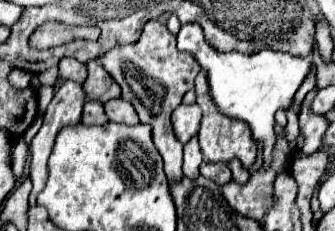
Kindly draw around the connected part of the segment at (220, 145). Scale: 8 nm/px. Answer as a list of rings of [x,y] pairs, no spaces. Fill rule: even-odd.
[[[200,72],[196,76],[196,104],[202,108],[204,116],[202,116],[202,124],[200,124],[200,132],[198,132],[198,138],[200,138],[200,150],[204,154],[204,160],[206,162],[230,162],[234,158],[238,158],[242,162],[242,166],[248,170],[254,160],[256,160],[256,142],[252,138],[252,132],[250,132],[250,126],[246,122],[240,122],[240,120],[230,120],[228,116],[220,114],[218,108],[214,106],[212,98],[210,98],[210,92],[208,92],[208,82],[206,82],[206,74]]]

